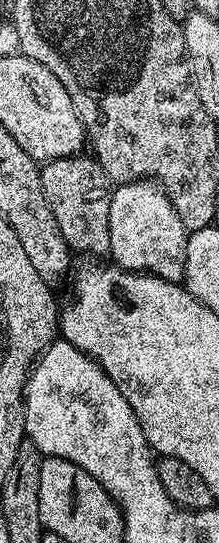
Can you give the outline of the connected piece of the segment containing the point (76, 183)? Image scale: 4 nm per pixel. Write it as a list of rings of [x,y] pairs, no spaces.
[[[91,155],[62,157],[46,162],[40,168],[41,187],[45,200],[53,211],[61,233],[70,250],[76,254],[87,253],[88,258],[103,259],[110,254],[109,243],[109,203],[113,192],[113,182]]]

